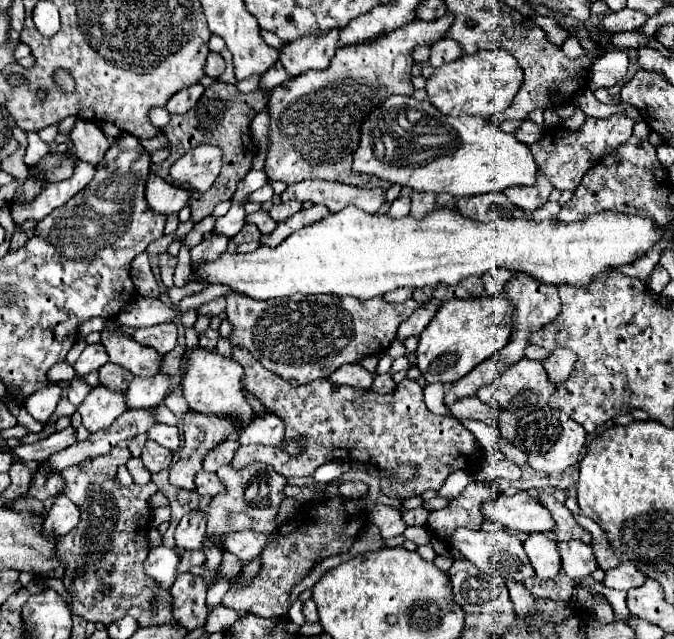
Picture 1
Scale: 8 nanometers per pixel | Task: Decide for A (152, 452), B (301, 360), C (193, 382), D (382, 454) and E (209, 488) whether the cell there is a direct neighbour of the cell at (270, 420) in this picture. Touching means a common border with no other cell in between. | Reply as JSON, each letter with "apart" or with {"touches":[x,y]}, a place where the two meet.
{"A":"apart","B":"apart","C":{"touches":[249,423]},"D":{"touches":[261,445]},"E":"apart"}

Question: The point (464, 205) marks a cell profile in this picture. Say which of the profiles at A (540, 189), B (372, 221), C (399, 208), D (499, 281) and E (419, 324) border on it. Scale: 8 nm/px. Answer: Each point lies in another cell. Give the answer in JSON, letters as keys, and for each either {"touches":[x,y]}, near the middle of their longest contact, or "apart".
{"A":{"touches":[515,204]},"B":{"touches":[491,220]},"C":"apart","D":"apart","E":"apart"}

